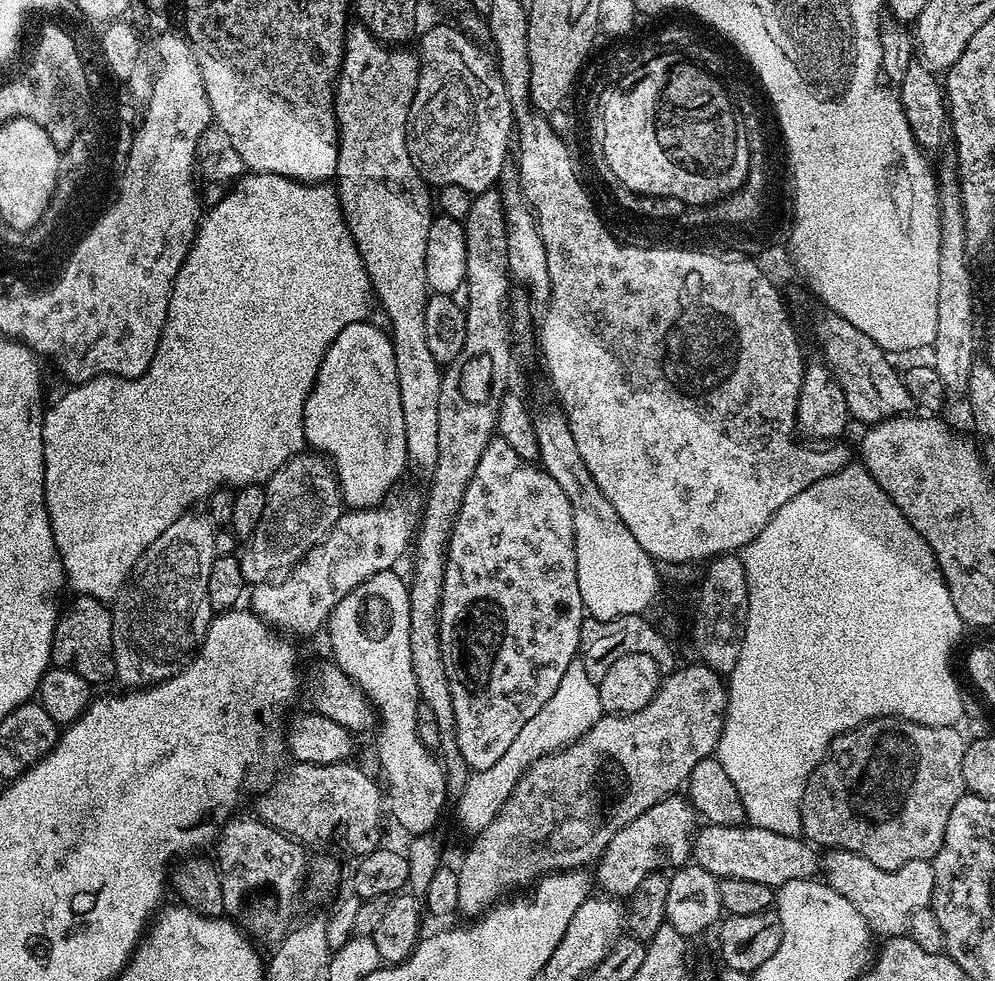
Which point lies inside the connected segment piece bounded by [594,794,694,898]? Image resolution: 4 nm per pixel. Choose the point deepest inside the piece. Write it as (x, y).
(660, 837)

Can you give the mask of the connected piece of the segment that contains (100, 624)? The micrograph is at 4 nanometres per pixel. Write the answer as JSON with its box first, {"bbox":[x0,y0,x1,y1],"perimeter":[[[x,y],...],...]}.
{"bbox":[52,596,116,686],"perimeter":[[[80,596],[68,609],[59,613],[52,639],[52,664],[57,668],[65,668],[78,678],[85,680],[89,686],[104,684],[116,675],[116,663],[114,662],[114,630],[112,629],[112,614],[109,605],[102,600],[95,600],[93,596]]]}

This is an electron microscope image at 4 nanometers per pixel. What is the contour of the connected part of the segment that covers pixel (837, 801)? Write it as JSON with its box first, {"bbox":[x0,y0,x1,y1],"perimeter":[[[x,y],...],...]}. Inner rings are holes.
{"bbox":[800,718,966,872],"perimeter":[[[881,718],[869,720],[867,724],[853,728],[850,732],[836,737],[832,741],[823,762],[812,772],[808,784],[804,788],[804,797],[800,799],[800,831],[805,841],[819,846],[821,849],[841,848],[846,852],[853,852],[878,866],[882,870],[896,872],[906,862],[915,860],[931,861],[932,857],[942,846],[942,838],[946,830],[946,822],[950,818],[950,810],[954,810],[954,802],[965,795],[964,779],[962,778],[962,758],[966,747],[966,739],[960,733],[959,727],[931,728],[925,724],[915,724],[913,720],[901,720],[899,718]]]}

